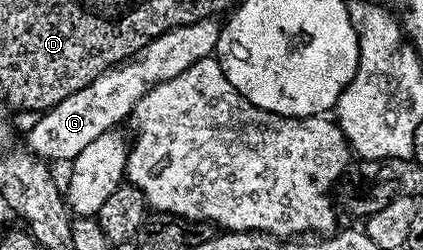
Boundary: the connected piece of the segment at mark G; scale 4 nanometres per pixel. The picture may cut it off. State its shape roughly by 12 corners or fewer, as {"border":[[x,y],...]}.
{"border":[[177,26],[39,117],[30,153],[69,163],[156,84],[218,49]]}

